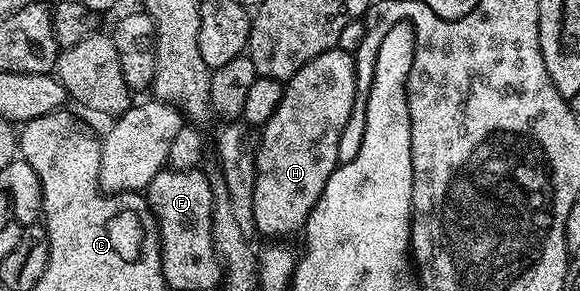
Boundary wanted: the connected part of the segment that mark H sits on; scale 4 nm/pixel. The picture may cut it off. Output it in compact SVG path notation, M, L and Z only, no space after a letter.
M338 47L329 48L324 54L312 58L312 62L308 62L303 68L296 70L294 77L285 81L282 97L280 98L280 106L276 106L272 118L268 118L268 122L261 125L262 141L259 142L258 148L256 147L256 155L254 157L254 193L252 194L254 226L259 233L262 231L264 235L270 236L266 238L286 238L282 236L290 236L293 232L301 233L303 231L305 222L310 217L310 211L316 206L316 202L320 198L328 178L339 165L338 143L340 142L340 130L344 130L344 122L348 122L348 114L352 114L354 96L357 92L359 90L354 85L354 56Z

